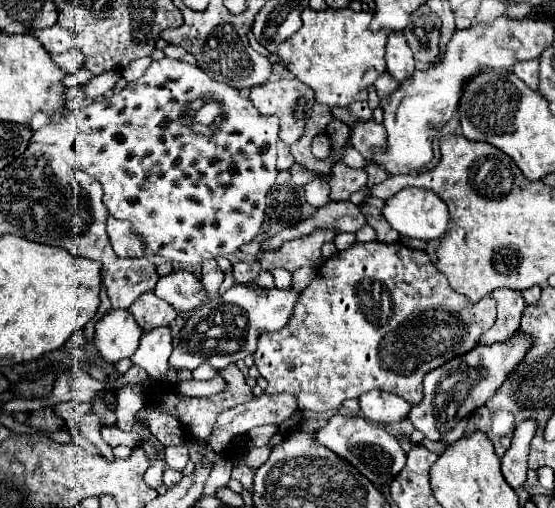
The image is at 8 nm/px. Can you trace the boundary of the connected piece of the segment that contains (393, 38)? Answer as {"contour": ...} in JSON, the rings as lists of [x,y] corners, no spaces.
{"contour":[[[399,32],[389,34],[385,62],[387,62],[387,72],[397,80],[397,84],[403,84],[405,80],[409,80],[413,76],[415,58],[413,58],[413,52],[407,46],[407,40],[403,34],[399,34]]]}

